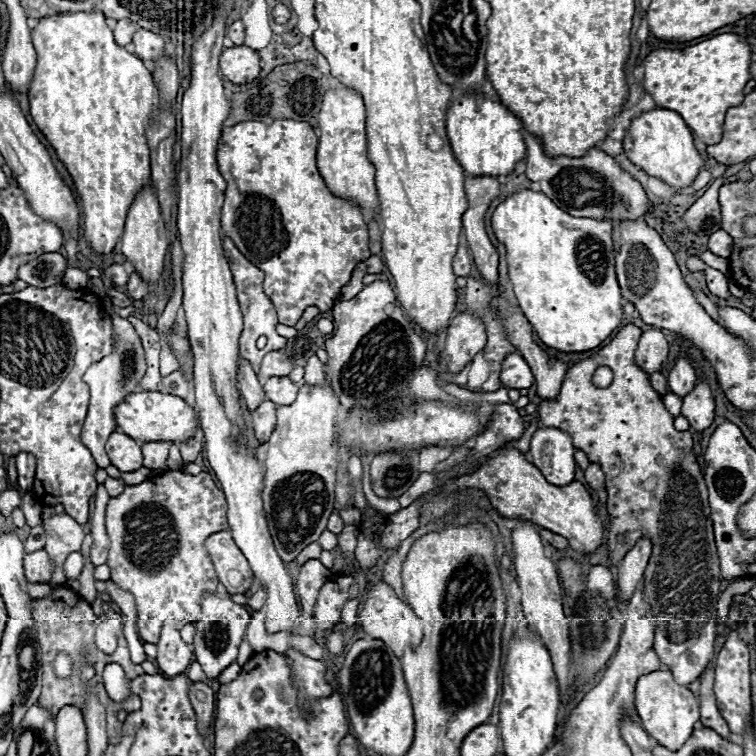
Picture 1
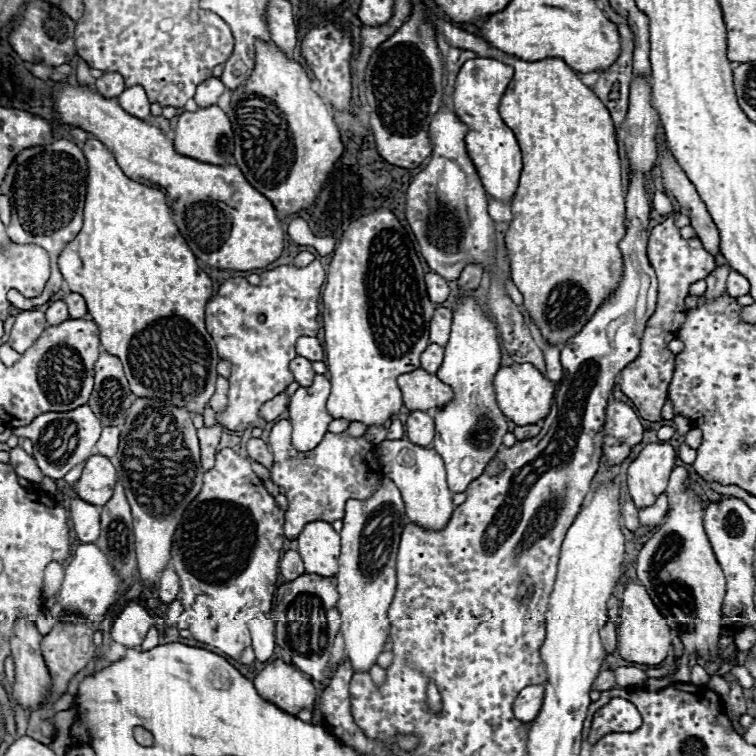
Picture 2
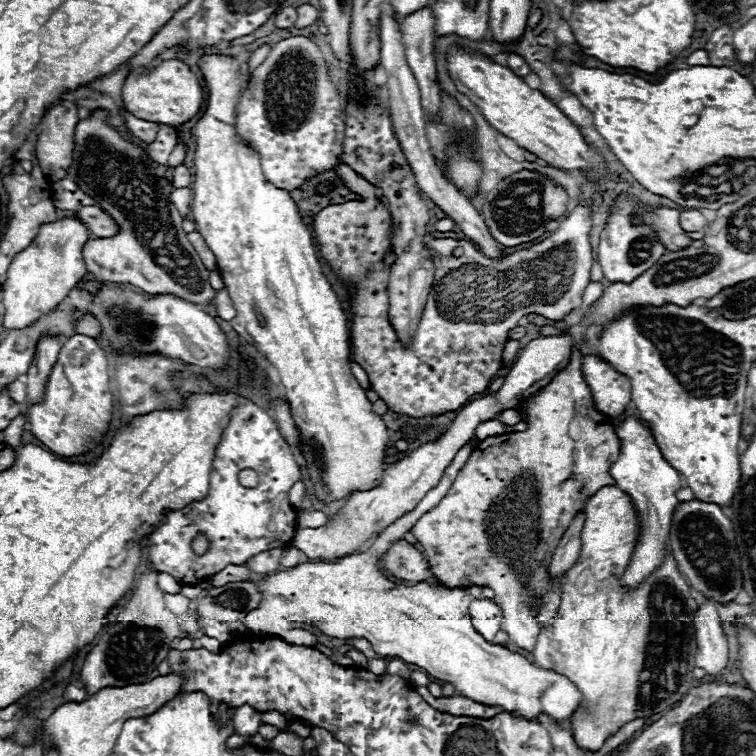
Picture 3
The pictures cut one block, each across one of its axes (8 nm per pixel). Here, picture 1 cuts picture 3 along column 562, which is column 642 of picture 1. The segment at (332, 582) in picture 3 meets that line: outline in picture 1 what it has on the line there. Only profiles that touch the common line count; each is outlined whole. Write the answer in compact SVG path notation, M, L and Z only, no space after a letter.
M656 670L642 676L636 684L636 712L642 720L644 730L664 748L676 752L692 736L694 724L700 720L700 704L696 696L686 688L674 682L668 670Z

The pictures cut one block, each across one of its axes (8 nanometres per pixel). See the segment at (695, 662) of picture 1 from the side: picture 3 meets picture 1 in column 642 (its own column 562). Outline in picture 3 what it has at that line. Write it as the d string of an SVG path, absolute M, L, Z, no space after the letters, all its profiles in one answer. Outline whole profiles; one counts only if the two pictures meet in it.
M576 348L572 350L570 364L554 376L542 392L526 398L522 406L530 428L526 432L506 432L478 442L444 500L414 524L412 534L422 544L430 568L442 584L448 588L492 588L492 600L502 610L502 630L516 646L532 652L542 628L554 624L562 600L560 582L548 578L552 552L558 546L562 532L570 526L570 520L584 506L584 500L602 486L616 484L610 476L610 466L618 460L620 450L618 436L608 416L594 408L590 388L580 372L580 352Z

